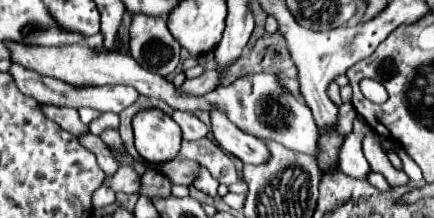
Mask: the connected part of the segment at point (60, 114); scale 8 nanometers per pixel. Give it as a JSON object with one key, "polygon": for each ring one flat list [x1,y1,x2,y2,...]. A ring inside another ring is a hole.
{"polygon":[[43,104,43,106,41,106,41,112,43,112,49,120,57,122,61,128,69,130,69,132,75,134,75,136,87,132,87,126,79,120,77,110,69,110,69,108,61,108,61,106,47,106,47,104]]}

